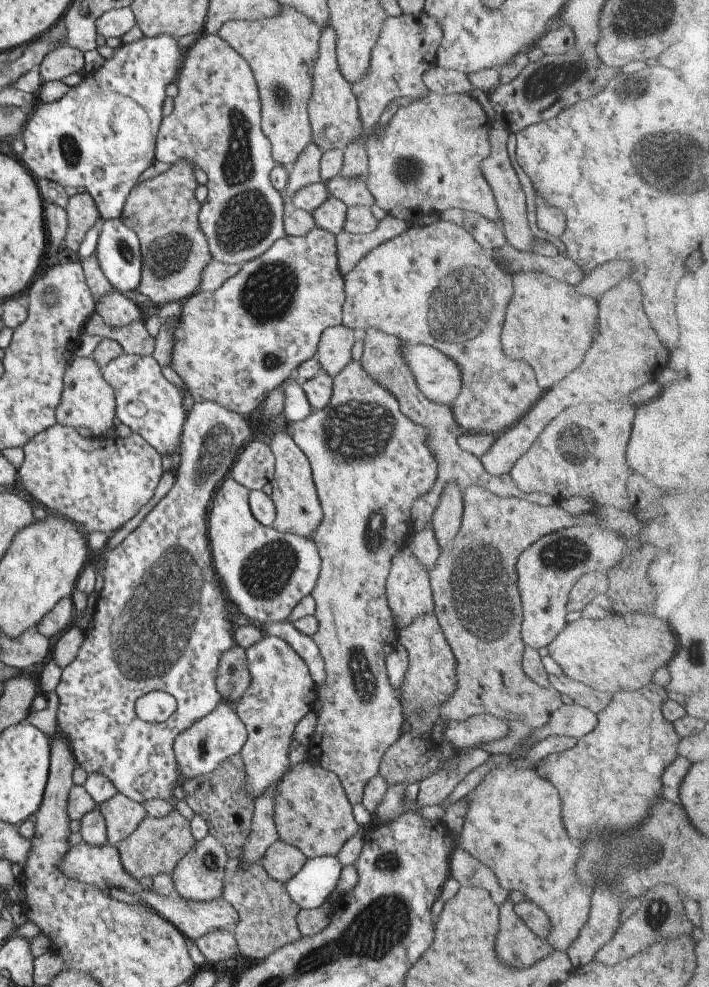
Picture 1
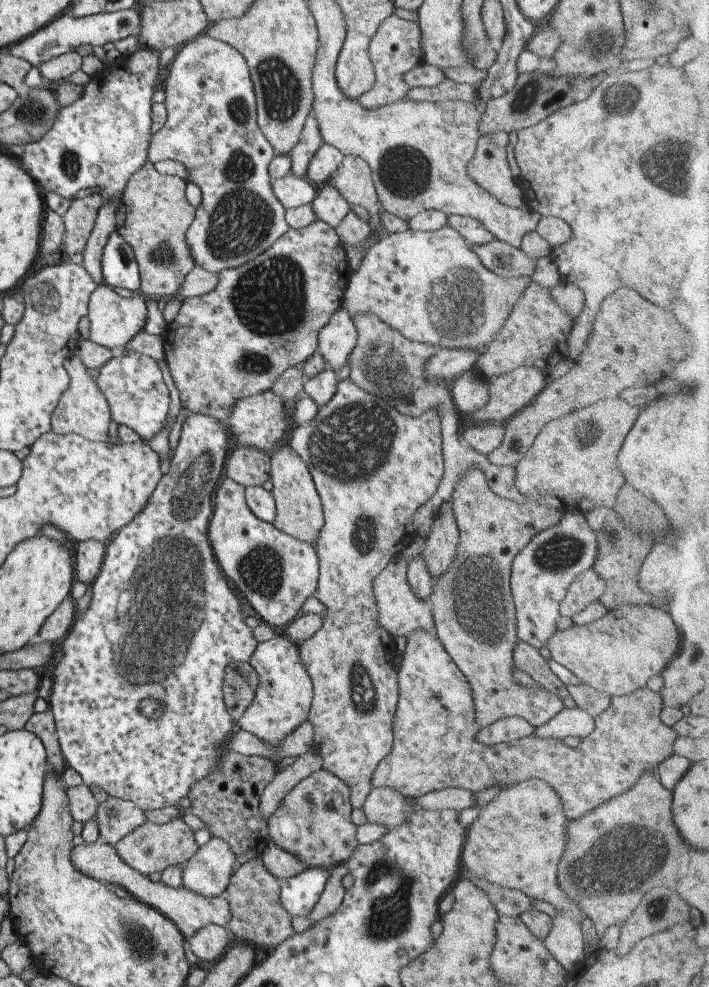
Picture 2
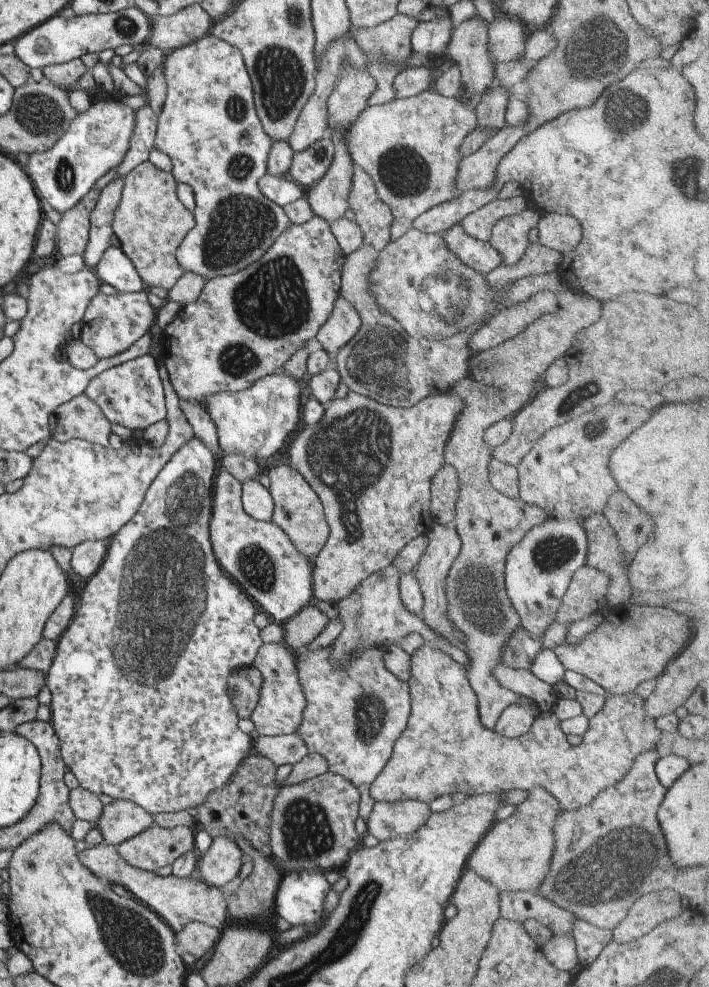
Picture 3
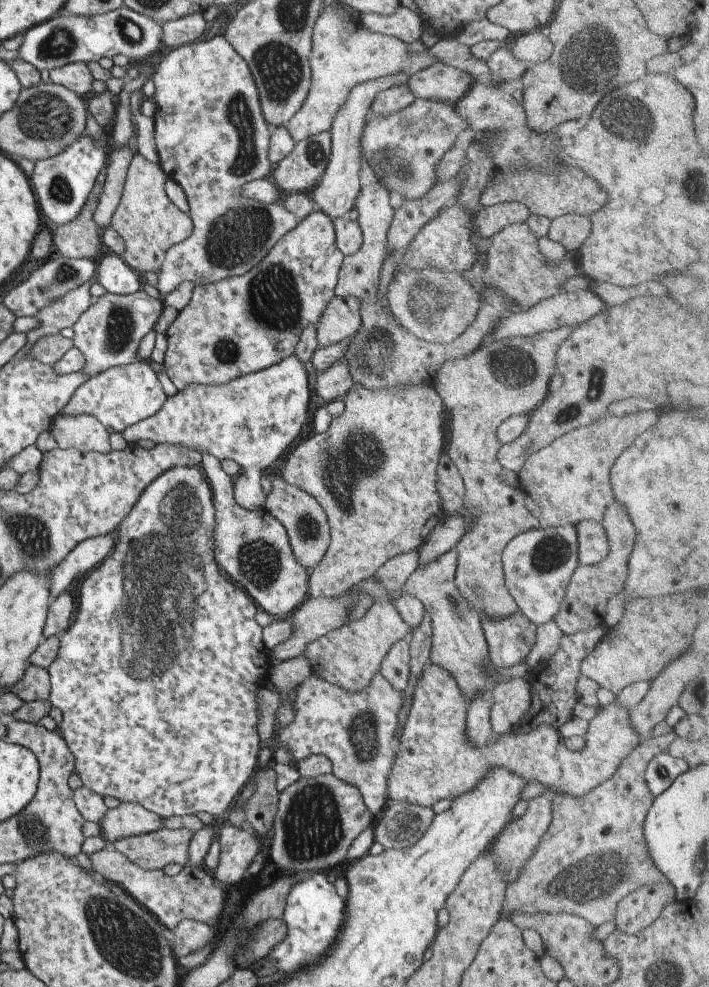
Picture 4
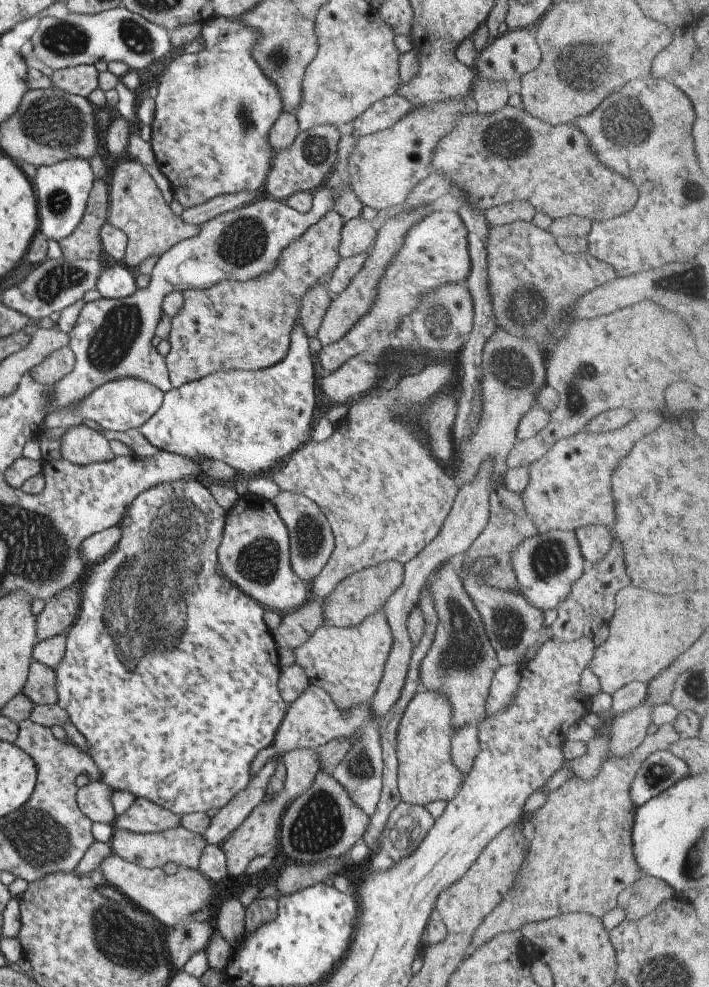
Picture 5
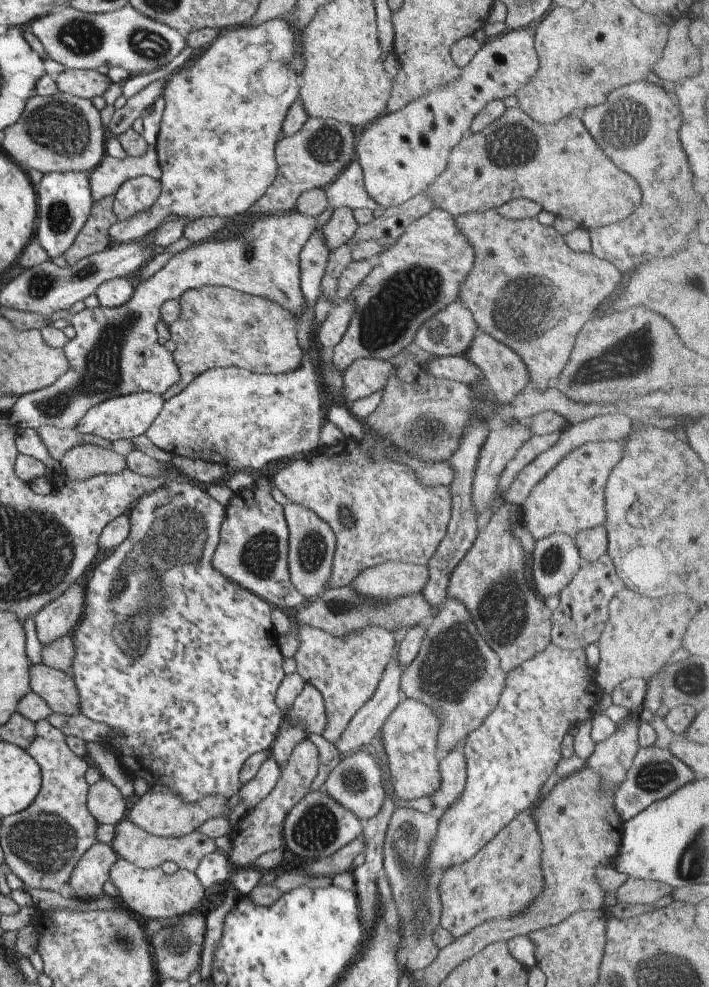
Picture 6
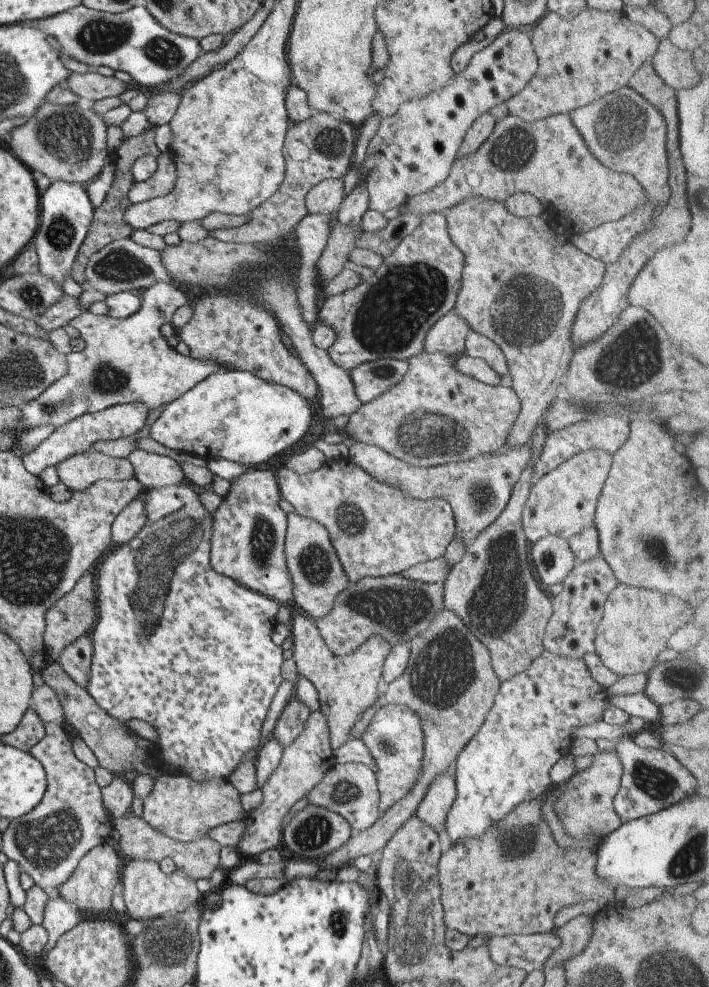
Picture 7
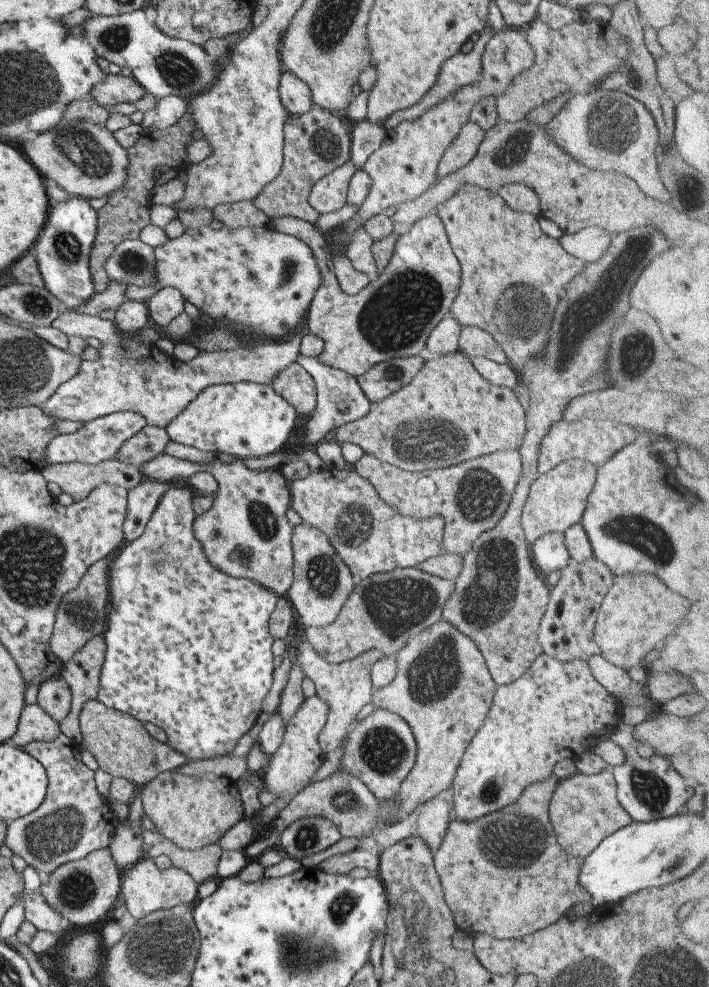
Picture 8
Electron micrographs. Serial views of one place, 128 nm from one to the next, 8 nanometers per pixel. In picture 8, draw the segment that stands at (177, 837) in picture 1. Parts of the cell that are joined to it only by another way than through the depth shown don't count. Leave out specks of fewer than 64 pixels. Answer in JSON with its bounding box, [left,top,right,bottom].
[142,829,223,884]

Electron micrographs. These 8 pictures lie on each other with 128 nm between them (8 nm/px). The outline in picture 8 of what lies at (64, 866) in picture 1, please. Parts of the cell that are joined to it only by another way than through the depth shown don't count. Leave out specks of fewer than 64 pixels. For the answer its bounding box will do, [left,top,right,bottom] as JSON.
[120,857,199,919]

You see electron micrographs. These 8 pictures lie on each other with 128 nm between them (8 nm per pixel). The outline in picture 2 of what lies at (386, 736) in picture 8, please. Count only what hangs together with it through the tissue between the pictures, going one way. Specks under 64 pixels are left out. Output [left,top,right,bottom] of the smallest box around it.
[372,629,682,821]

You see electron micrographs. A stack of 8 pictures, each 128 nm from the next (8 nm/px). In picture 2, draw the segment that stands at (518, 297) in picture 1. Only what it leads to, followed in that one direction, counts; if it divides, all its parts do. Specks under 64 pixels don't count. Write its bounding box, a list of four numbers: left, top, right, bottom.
[473,280,575,380]

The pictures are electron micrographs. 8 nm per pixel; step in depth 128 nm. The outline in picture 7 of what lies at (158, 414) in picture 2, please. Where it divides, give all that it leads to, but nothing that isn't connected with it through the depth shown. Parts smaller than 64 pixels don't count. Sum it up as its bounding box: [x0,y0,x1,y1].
[22,403,150,476]

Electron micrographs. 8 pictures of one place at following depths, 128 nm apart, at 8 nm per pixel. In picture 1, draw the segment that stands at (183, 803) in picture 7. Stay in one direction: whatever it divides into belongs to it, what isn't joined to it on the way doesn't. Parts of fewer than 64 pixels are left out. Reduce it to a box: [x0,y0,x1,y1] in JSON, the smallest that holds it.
[98,793,147,846]

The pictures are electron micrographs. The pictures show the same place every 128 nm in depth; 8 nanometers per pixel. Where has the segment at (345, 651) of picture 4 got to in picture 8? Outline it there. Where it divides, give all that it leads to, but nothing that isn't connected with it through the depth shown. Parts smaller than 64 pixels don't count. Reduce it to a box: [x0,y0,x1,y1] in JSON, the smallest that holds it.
[292,637,383,755]

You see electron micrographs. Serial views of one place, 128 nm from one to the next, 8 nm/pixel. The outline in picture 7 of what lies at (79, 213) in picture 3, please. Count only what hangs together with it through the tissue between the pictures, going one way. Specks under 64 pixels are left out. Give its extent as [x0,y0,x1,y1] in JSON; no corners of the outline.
[72,128,162,284]

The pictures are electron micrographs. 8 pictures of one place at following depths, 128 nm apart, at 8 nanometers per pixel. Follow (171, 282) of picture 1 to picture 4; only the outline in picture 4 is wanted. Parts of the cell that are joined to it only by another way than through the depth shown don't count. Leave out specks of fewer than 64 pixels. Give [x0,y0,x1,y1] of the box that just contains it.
[109,153,192,275]

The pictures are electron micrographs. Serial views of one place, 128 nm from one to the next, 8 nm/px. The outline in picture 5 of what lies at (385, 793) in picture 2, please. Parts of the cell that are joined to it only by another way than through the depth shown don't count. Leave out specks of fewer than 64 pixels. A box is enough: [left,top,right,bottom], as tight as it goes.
[380,801,435,863]

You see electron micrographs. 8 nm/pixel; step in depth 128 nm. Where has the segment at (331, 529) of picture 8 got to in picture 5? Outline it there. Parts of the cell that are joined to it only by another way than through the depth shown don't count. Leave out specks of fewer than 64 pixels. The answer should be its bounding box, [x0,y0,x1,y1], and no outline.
[273,357,460,598]

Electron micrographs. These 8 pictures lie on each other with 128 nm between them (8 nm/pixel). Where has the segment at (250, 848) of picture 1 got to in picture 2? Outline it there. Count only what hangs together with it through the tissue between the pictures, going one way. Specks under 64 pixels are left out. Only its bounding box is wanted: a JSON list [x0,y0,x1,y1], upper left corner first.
[259,748,322,829]

